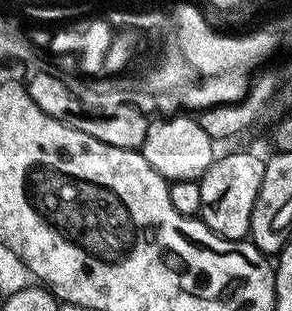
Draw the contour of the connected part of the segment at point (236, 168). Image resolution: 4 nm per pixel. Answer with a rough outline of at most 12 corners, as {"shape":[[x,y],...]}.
{"shape":[[219,154],[198,180],[212,233],[246,239],[266,159]]}

